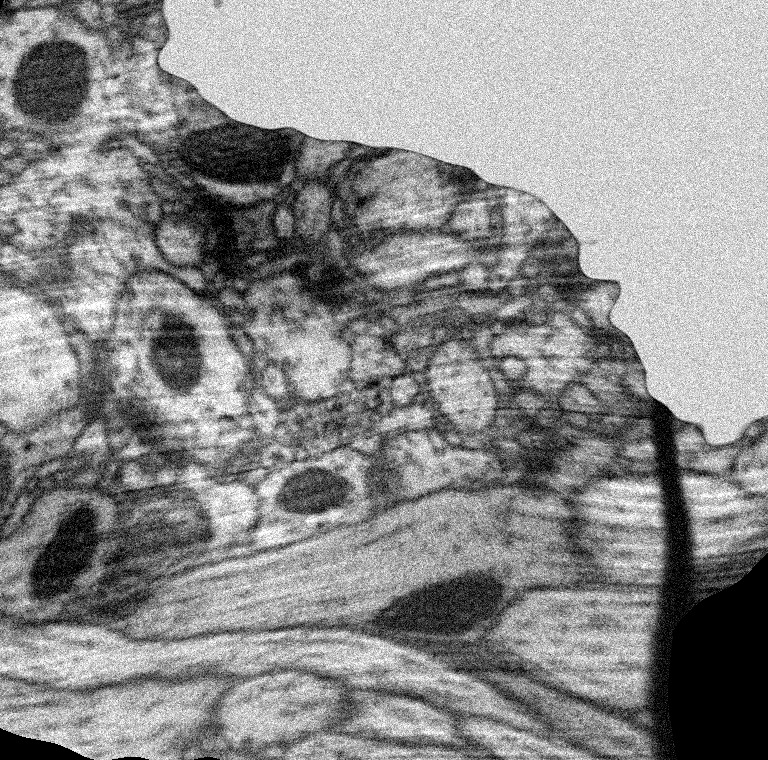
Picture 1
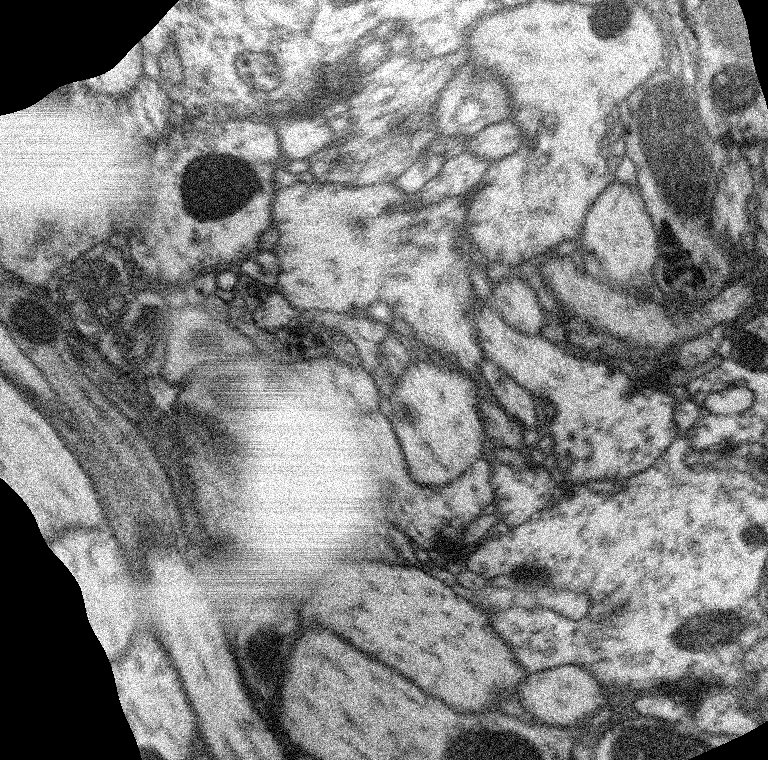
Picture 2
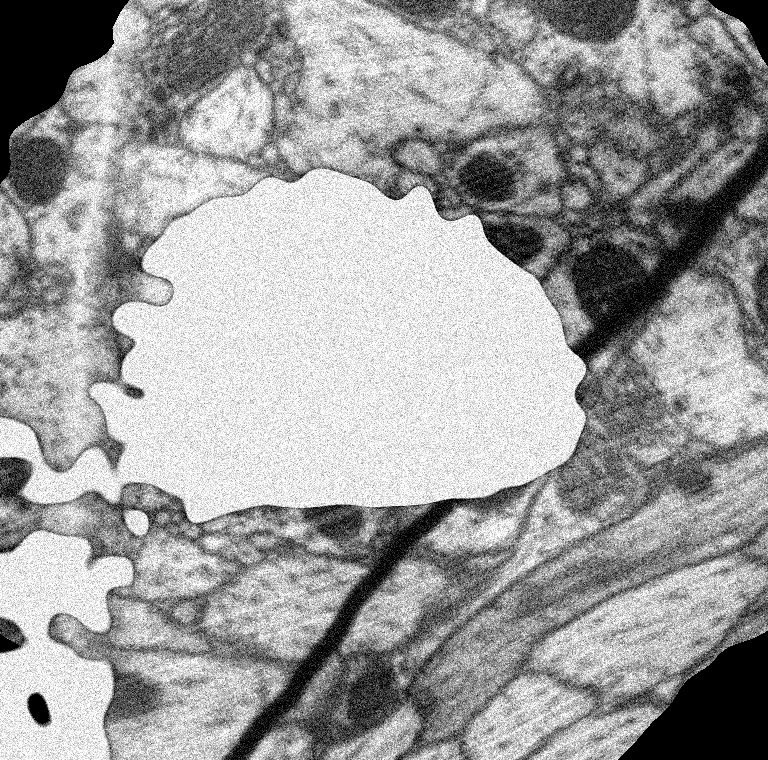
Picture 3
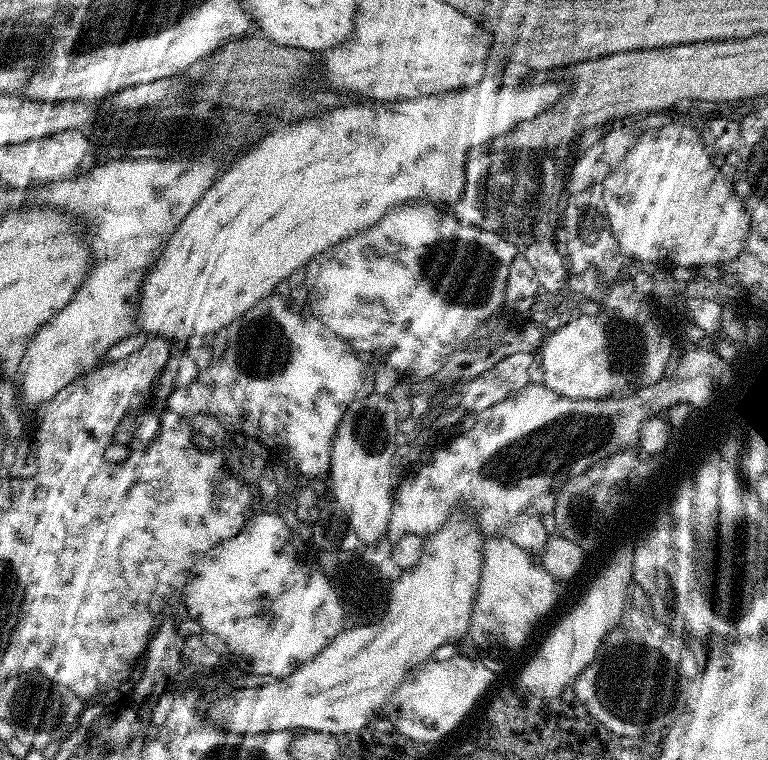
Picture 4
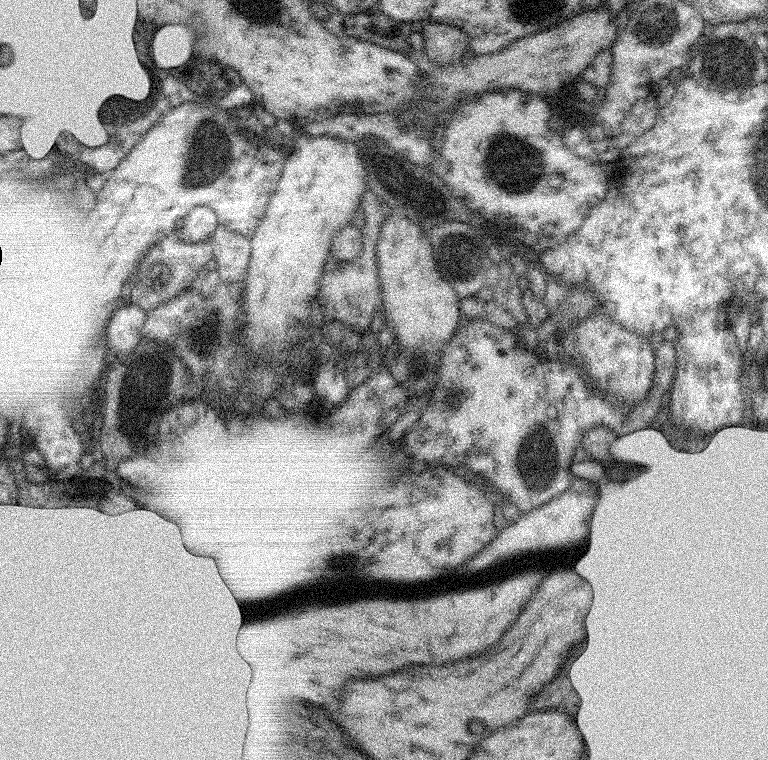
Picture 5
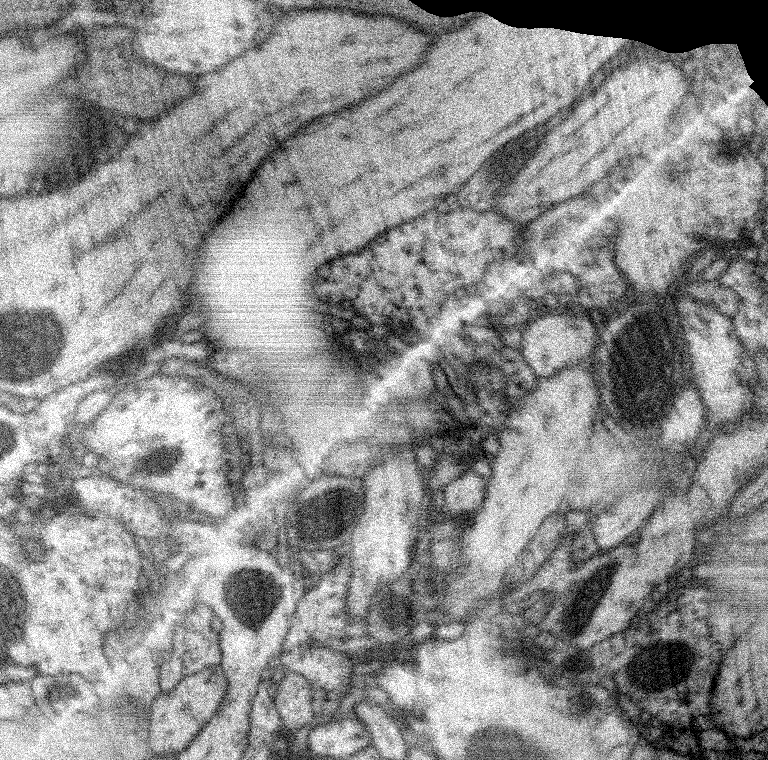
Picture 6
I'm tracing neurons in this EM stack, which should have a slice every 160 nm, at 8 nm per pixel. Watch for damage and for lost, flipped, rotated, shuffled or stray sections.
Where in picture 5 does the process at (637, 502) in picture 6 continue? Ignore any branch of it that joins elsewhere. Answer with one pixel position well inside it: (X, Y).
(197, 225)

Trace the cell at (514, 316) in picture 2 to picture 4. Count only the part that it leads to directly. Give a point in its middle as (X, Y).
(405, 555)

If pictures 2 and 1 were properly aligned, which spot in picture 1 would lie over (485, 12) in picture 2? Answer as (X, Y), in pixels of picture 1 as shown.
(169, 107)

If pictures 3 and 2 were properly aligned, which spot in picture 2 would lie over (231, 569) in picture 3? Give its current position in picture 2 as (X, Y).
(470, 617)

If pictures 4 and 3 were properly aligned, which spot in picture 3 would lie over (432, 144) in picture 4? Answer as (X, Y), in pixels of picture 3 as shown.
(569, 570)

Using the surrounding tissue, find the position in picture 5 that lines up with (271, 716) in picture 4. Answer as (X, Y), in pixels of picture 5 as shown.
(499, 64)

